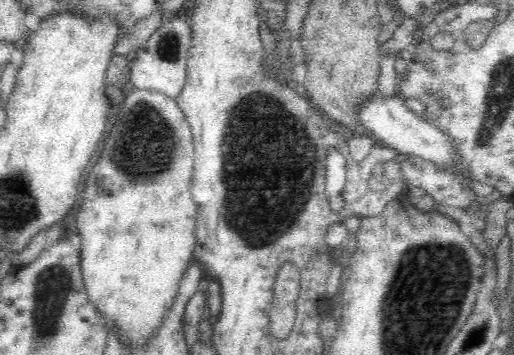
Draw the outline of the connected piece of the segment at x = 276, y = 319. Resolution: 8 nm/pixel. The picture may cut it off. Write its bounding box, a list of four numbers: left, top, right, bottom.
[269,263,301,338]

